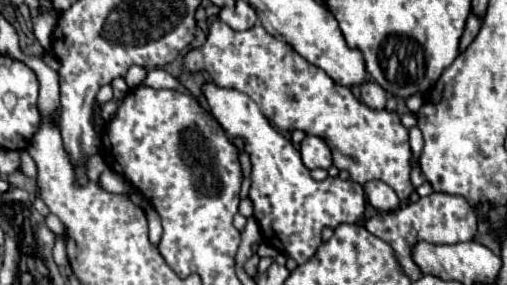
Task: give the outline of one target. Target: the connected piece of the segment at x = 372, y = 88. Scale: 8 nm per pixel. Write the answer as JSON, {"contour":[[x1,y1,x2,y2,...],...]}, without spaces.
{"contour":[[364,81,360,85,360,99,362,99,364,105,368,105,372,109,384,109,384,105,386,105,386,91,374,81]]}

